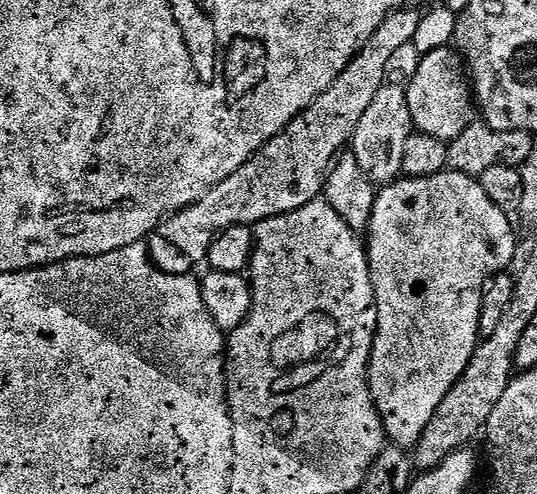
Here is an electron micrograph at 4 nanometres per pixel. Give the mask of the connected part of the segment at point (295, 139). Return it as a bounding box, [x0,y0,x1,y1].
[159,23,389,263]

